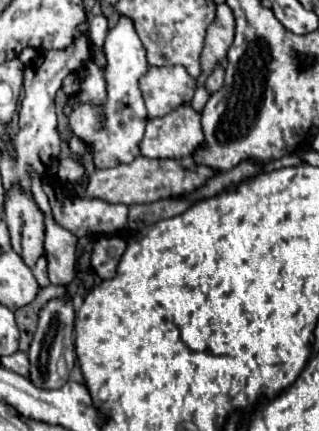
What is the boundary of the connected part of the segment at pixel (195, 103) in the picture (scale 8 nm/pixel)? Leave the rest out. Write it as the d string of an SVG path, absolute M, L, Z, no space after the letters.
M200 85L196 95L194 95L194 99L192 99L192 107L194 109L202 109L208 103L208 99L210 99L210 91L206 89L206 85Z

